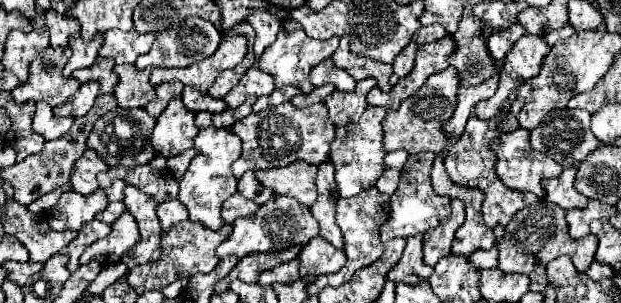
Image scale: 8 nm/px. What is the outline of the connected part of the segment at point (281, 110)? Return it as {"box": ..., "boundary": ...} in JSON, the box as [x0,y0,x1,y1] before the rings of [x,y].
{"box":[231,102,335,178],"boundary":[[[291,102],[265,108],[263,112],[253,112],[251,116],[235,122],[231,130],[243,140],[243,154],[237,162],[233,162],[235,178],[243,176],[247,170],[283,168],[295,160],[321,164],[329,156],[329,146],[335,138],[335,126],[331,124],[323,102],[307,108],[297,108]]]}

